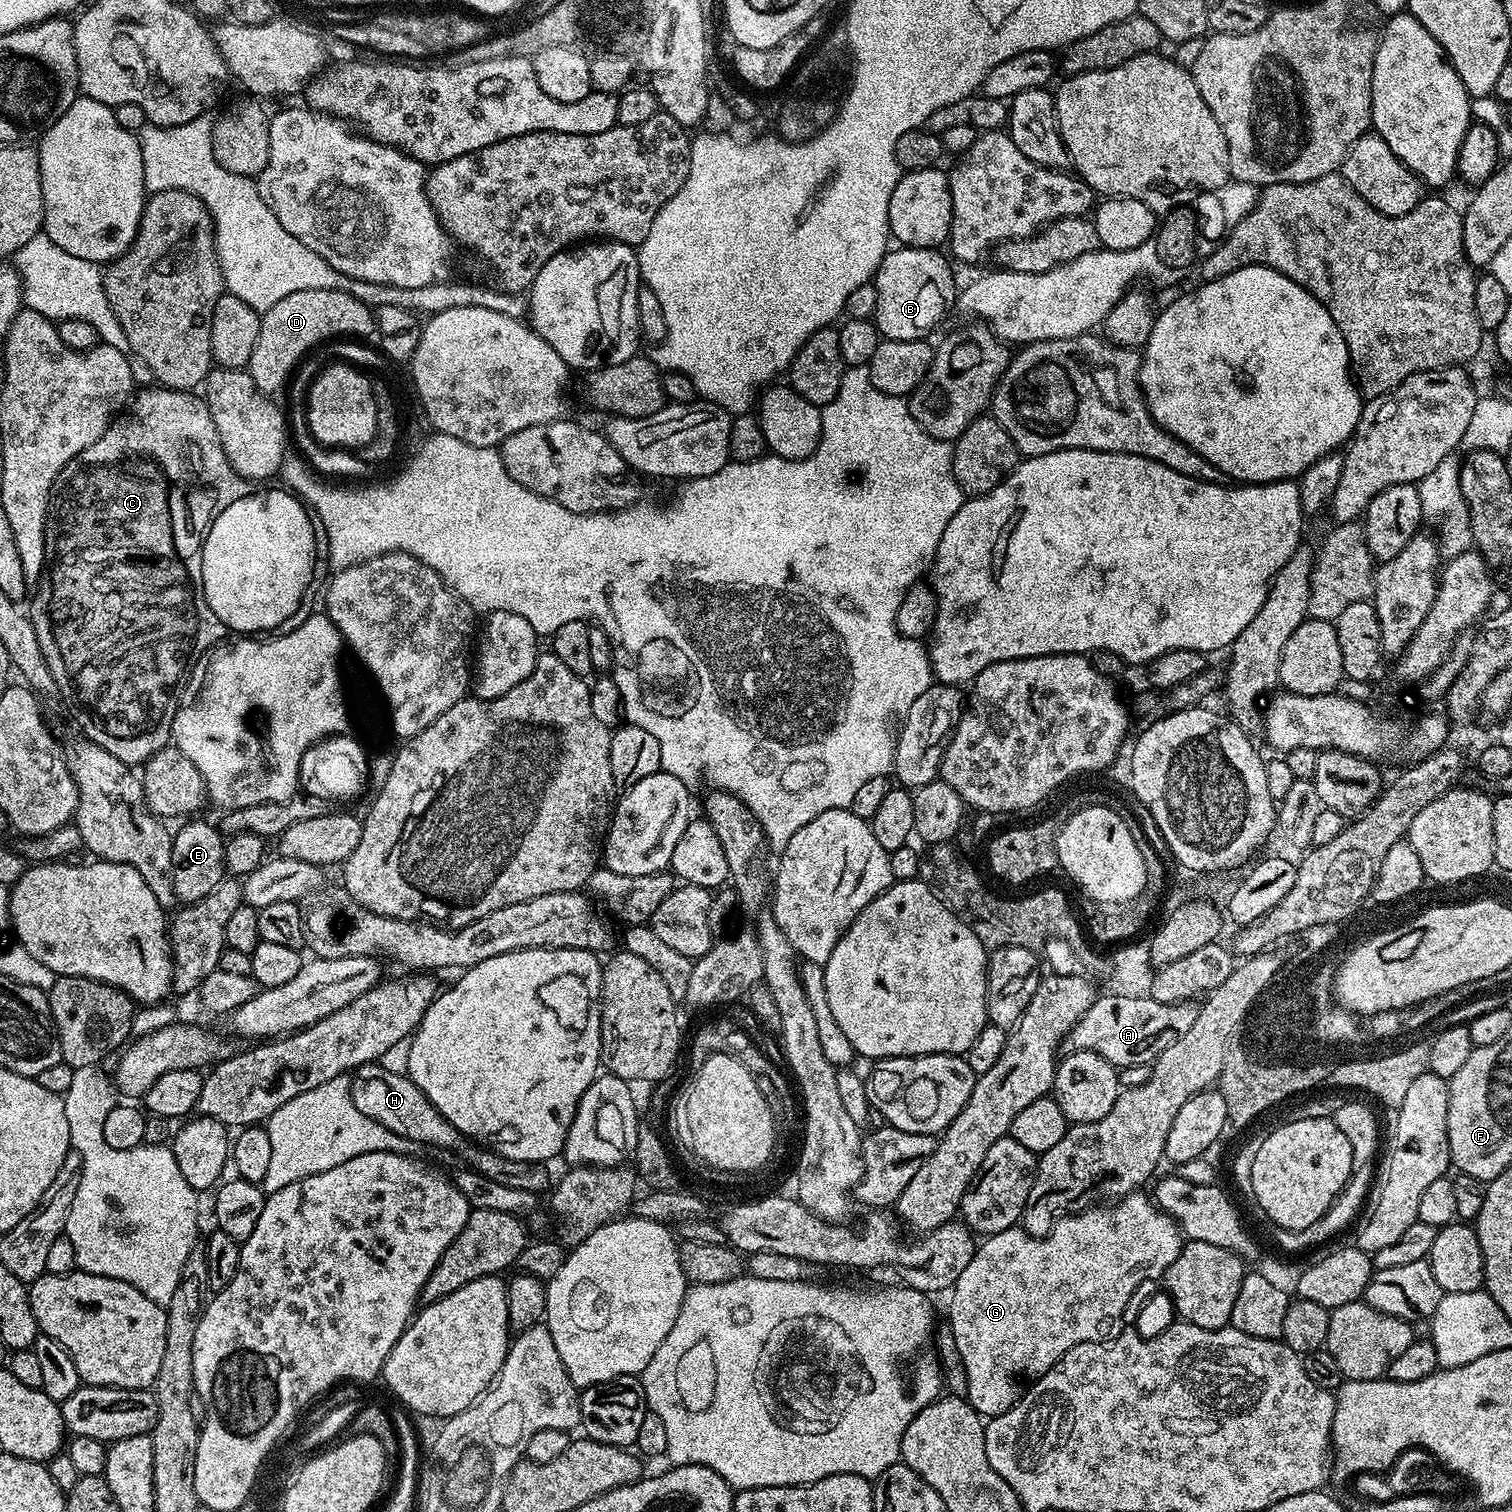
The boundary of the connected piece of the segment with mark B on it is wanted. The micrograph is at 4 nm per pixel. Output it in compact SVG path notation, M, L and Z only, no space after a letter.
M903 246L893 247L886 253L882 258L882 262L878 266L874 277L874 285L877 290L877 308L874 315L874 323L877 330L879 330L881 337L886 340L923 340L929 334L927 332L932 332L936 328L936 323L943 318L948 312L948 307L951 309L955 305L956 298L958 295L958 283L956 284L956 276L952 273L952 268L948 265L949 257L943 256L943 251L934 248L906 248Z

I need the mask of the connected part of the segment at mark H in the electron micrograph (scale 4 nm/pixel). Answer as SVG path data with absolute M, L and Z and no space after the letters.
M364 1064L364 1072L354 1070L356 1105L358 1110L362 1110L362 1114L366 1114L366 1118L374 1118L374 1122L411 1140L413 1145L429 1144L432 1148L453 1148L472 1171L481 1172L486 1178L494 1178L494 1182L502 1182L502 1186L514 1186L518 1190L530 1190L537 1194L543 1193L544 1187L549 1187L547 1167L544 1164L518 1162L473 1142L436 1109L430 1098L426 1098L426 1094L422 1094L422 1090L412 1081L411 1076L400 1072L392 1072L391 1067L385 1066L380 1074L370 1074L368 1064Z

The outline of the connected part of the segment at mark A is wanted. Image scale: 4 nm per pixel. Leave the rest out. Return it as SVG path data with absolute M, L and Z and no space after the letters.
M1100 994L1090 1010L1078 1018L1062 1048L1065 1053L1093 1052L1106 1058L1106 1062L1110 1062L1117 1070L1148 1066L1162 1054L1162 1050L1166 1050L1166 1046L1178 1042L1178 1038L1182 1038L1182 1034L1194 1026L1197 1011L1197 1005L1192 1002L1167 1004L1153 1000L1151 996L1122 998L1113 994Z

